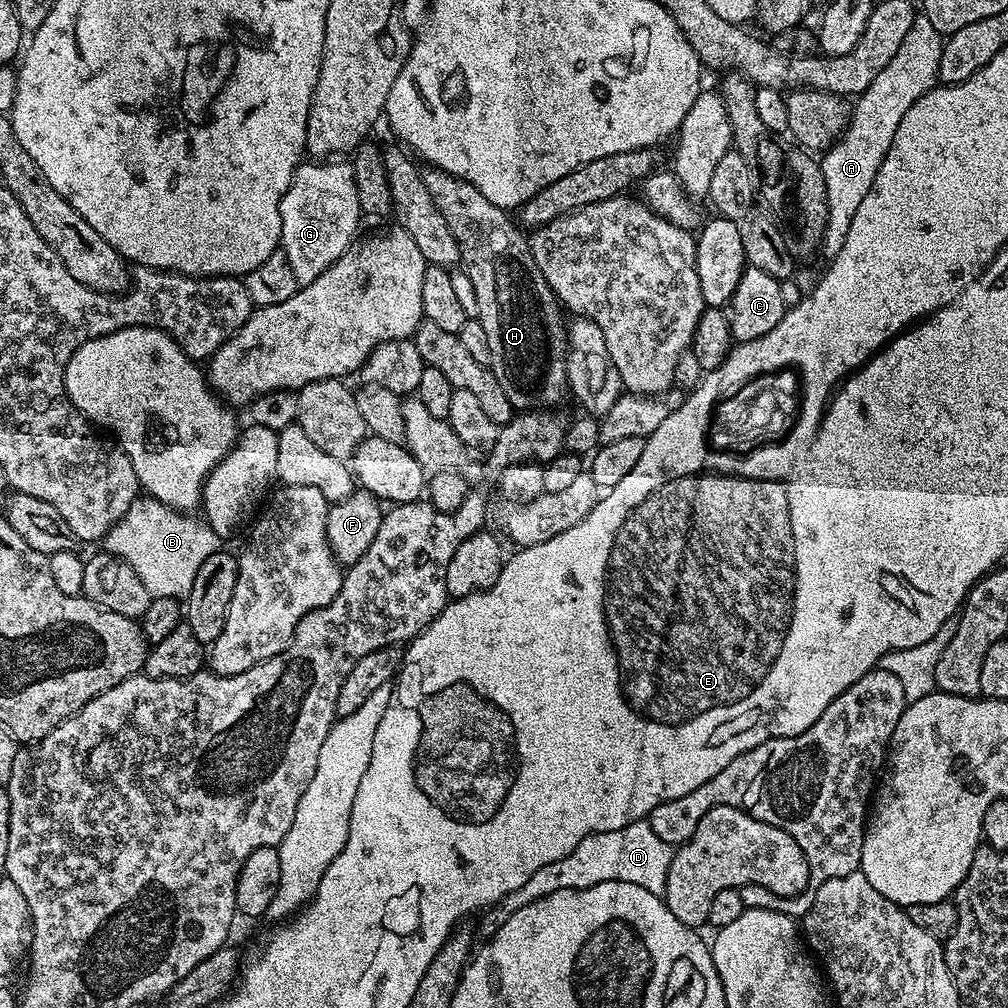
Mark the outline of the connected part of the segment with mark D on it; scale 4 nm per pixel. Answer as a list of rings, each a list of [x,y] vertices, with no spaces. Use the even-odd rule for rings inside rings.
[[[647,819],[622,826],[622,830],[590,834],[582,838],[582,842],[578,842],[578,846],[574,846],[566,858],[534,870],[534,874],[526,878],[523,886],[518,886],[518,890],[510,890],[510,894],[506,894],[506,898],[502,898],[499,904],[487,909],[479,917],[479,939],[485,941],[498,934],[498,926],[502,926],[502,922],[514,910],[522,910],[522,906],[558,890],[589,888],[598,886],[598,882],[634,882],[634,886],[642,886],[645,890],[650,890],[650,894],[663,897],[673,851],[673,845],[662,842],[662,838],[650,830]]]

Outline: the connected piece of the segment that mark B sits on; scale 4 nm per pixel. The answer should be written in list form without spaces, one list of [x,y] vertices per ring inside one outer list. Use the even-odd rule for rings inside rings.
[[[137,498],[126,510],[126,514],[104,535],[102,541],[103,551],[122,558],[134,569],[134,574],[142,578],[142,586],[146,586],[148,593],[153,596],[187,597],[190,586],[194,586],[194,574],[198,574],[198,566],[210,558],[210,554],[221,551],[222,540],[216,535],[215,530],[208,527],[203,519],[195,515],[178,512],[162,502],[151,498]]]

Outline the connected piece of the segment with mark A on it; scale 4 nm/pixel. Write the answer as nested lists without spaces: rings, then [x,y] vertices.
[[[923,14],[917,15],[914,26],[910,26],[906,38],[902,38],[902,46],[898,46],[898,54],[890,58],[890,66],[886,66],[886,70],[882,70],[882,74],[878,74],[878,78],[870,82],[866,91],[855,97],[843,136],[823,153],[820,169],[826,182],[828,207],[828,221],[822,241],[825,257],[836,256],[838,250],[842,250],[846,234],[850,234],[850,222],[854,222],[854,213],[858,211],[862,198],[870,194],[878,166],[882,166],[882,158],[886,158],[890,142],[894,142],[894,134],[898,134],[898,126],[902,123],[902,118],[906,118],[906,110],[910,110],[910,106],[914,106],[914,102],[918,102],[922,94],[937,87],[944,41],[945,37],[934,30],[934,26],[930,26]]]

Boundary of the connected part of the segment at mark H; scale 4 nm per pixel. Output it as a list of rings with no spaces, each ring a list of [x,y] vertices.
[[[429,167],[424,172],[426,190],[430,190],[430,198],[434,198],[434,206],[442,210],[442,218],[446,218],[446,226],[450,226],[450,234],[458,242],[460,264],[463,272],[470,278],[470,286],[474,286],[476,295],[475,315],[480,321],[482,330],[486,330],[486,339],[490,342],[490,358],[488,364],[494,378],[498,378],[498,386],[510,398],[516,410],[546,410],[559,402],[564,395],[569,395],[570,369],[566,359],[566,320],[560,317],[562,305],[556,299],[553,285],[546,282],[542,270],[534,262],[534,254],[528,245],[528,236],[511,220],[509,213],[503,208],[494,206],[490,198],[482,195],[474,185],[442,172],[439,168]]]

